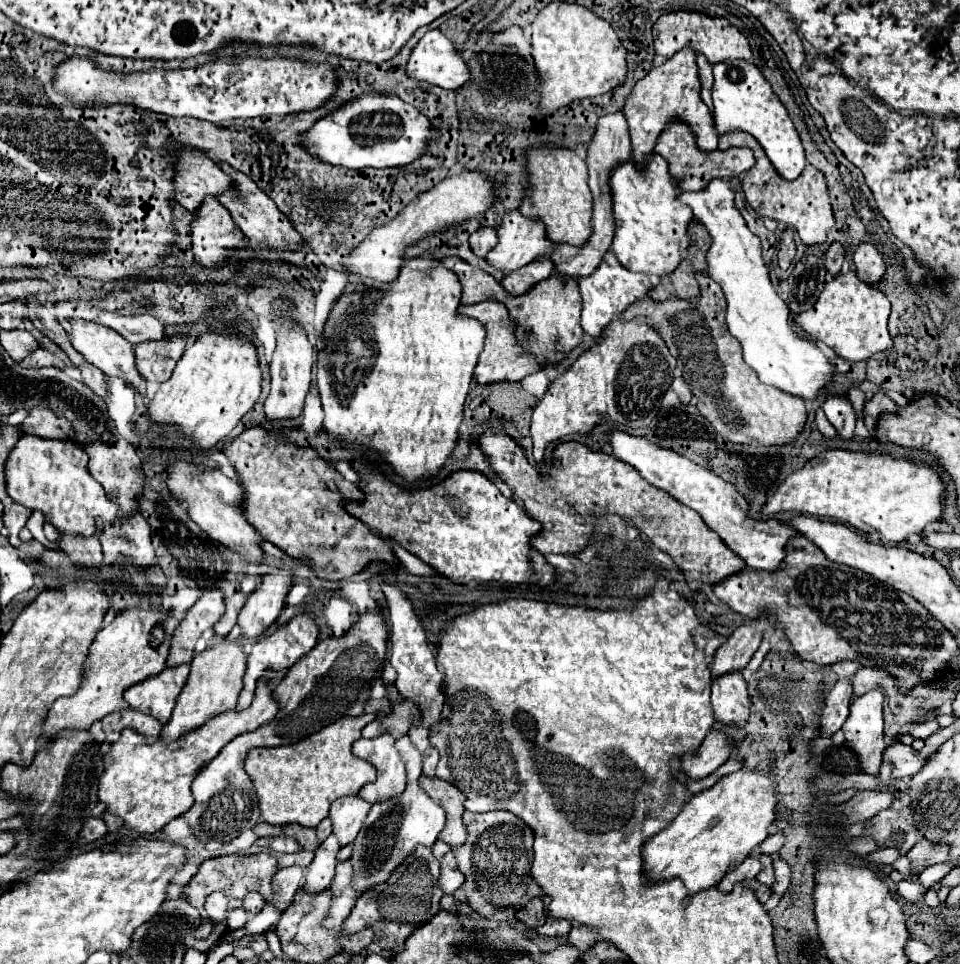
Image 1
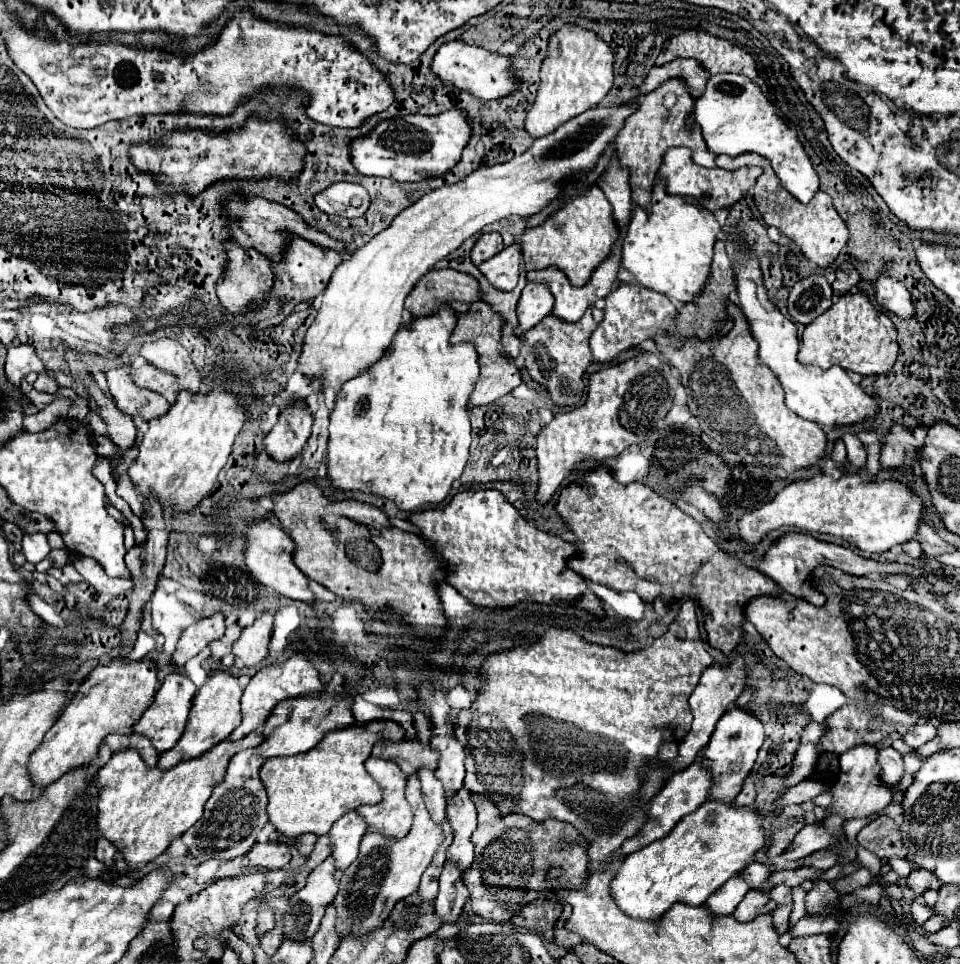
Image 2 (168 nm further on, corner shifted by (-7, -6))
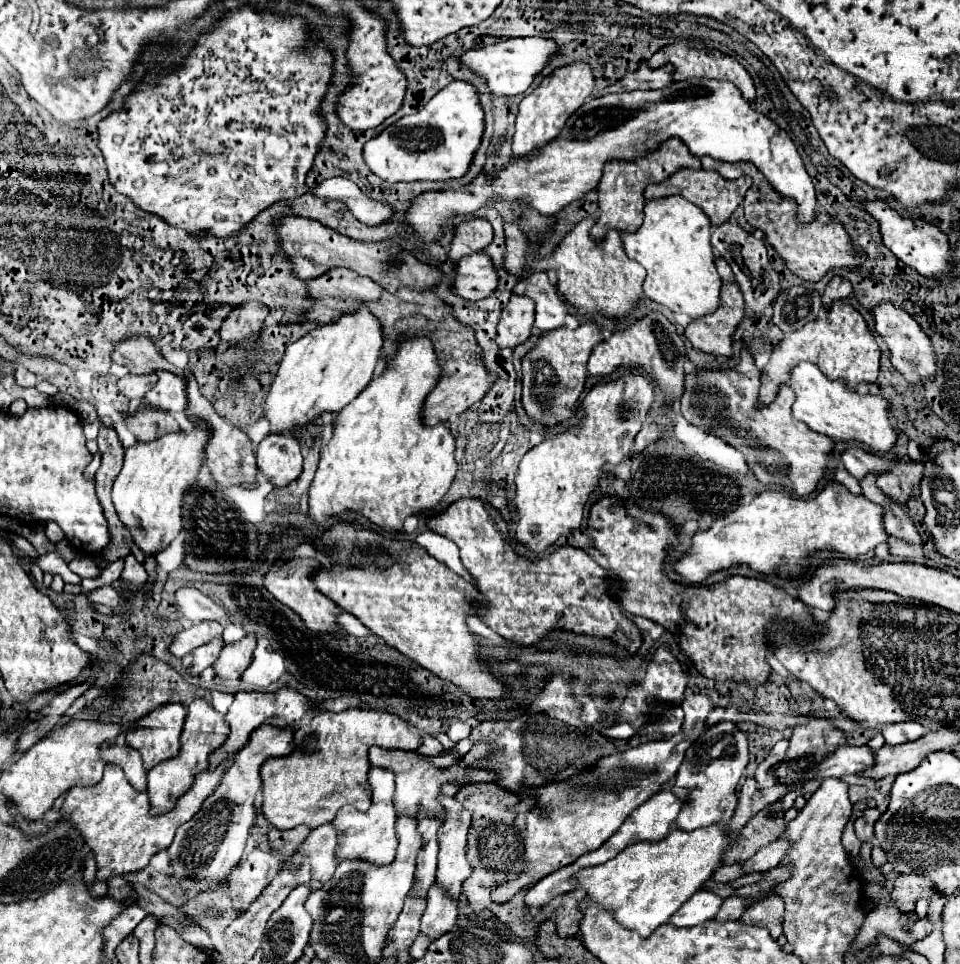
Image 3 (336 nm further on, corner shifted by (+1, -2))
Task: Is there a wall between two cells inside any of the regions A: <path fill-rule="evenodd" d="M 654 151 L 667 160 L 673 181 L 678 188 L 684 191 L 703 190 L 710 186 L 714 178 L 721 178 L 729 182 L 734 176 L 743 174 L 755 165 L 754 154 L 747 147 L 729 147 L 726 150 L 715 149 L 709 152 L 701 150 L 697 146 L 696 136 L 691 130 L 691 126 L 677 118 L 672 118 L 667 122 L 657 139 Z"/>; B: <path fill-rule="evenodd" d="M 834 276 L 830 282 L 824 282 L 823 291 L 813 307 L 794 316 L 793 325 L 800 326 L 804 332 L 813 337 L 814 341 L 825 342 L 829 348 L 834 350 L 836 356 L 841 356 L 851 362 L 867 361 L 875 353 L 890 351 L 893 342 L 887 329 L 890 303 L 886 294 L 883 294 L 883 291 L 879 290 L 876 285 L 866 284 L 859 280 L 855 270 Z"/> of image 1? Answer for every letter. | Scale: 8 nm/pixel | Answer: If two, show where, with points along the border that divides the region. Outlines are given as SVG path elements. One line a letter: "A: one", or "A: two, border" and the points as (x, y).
A: one
B: one

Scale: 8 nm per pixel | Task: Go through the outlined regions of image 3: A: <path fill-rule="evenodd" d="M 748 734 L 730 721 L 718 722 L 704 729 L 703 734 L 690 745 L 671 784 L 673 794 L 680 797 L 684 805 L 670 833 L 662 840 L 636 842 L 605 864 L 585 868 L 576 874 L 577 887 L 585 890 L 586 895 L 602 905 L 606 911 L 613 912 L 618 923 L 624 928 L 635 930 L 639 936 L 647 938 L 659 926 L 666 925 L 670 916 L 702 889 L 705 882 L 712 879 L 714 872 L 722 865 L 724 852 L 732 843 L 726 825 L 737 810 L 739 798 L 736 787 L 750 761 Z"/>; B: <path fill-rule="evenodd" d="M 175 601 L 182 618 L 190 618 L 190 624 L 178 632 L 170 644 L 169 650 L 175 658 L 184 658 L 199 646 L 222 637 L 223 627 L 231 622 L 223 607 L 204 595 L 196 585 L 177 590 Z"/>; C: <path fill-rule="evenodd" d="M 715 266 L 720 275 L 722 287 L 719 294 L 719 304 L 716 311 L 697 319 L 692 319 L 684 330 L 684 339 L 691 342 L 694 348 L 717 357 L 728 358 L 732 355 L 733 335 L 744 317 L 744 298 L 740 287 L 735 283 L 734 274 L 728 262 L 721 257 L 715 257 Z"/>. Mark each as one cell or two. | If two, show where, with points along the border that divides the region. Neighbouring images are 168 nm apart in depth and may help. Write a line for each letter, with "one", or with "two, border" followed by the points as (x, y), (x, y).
A: two, border (674, 826), (687, 830), (714, 822), (725, 826)
B: two, border (190, 624), (209, 619), (217, 621), (222, 627)
C: one

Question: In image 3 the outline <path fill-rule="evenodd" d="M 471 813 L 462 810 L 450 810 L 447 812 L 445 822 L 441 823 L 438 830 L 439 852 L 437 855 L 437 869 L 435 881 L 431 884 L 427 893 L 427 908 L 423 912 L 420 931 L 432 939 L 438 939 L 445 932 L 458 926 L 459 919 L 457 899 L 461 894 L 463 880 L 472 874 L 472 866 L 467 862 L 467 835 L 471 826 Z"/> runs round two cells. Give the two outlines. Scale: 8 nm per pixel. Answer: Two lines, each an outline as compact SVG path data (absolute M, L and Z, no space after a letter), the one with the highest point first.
M466 808L450 810L438 830L439 852L435 882L438 882L447 896L454 899L458 899L461 894L463 880L472 874L472 866L466 858L471 818Z
M434 881L427 893L427 908L422 915L420 931L432 939L438 939L458 926L458 913L457 899L447 896L438 882Z

